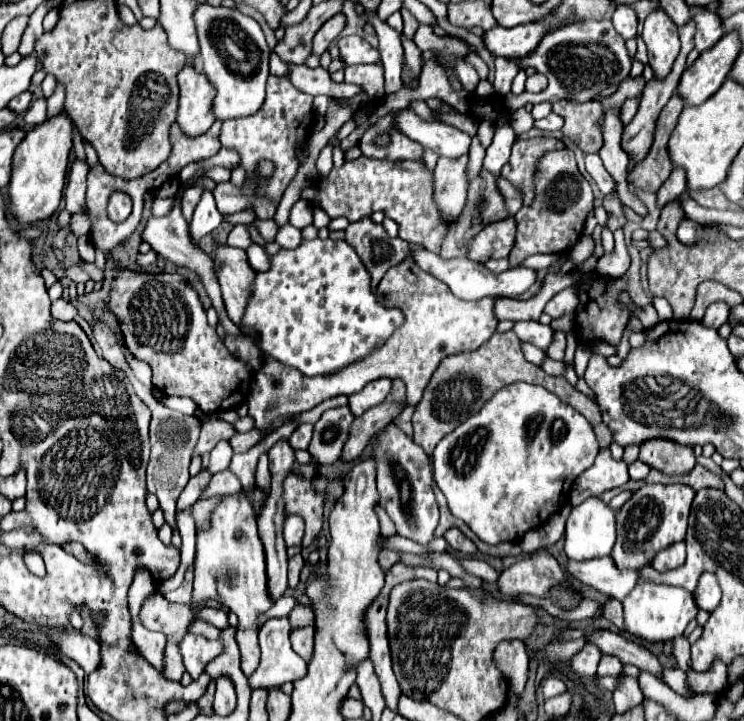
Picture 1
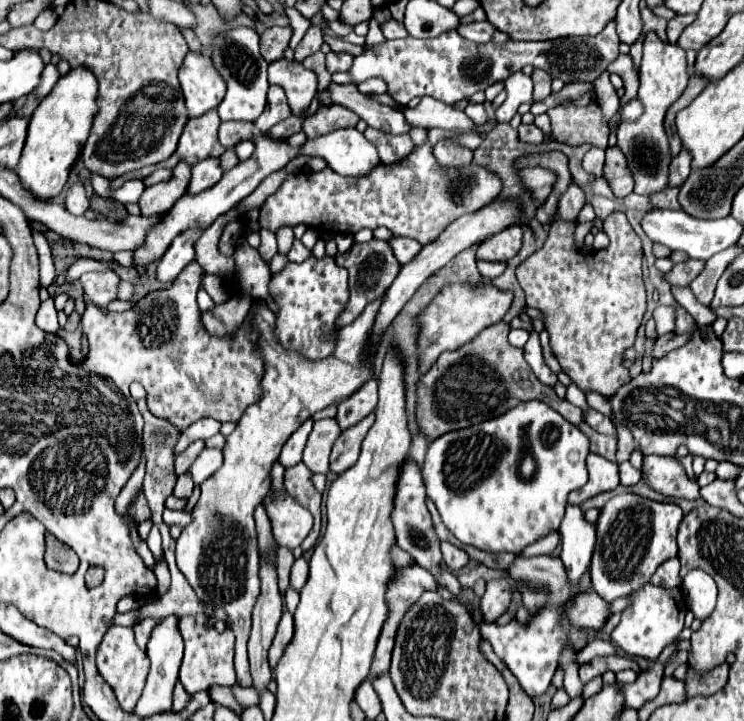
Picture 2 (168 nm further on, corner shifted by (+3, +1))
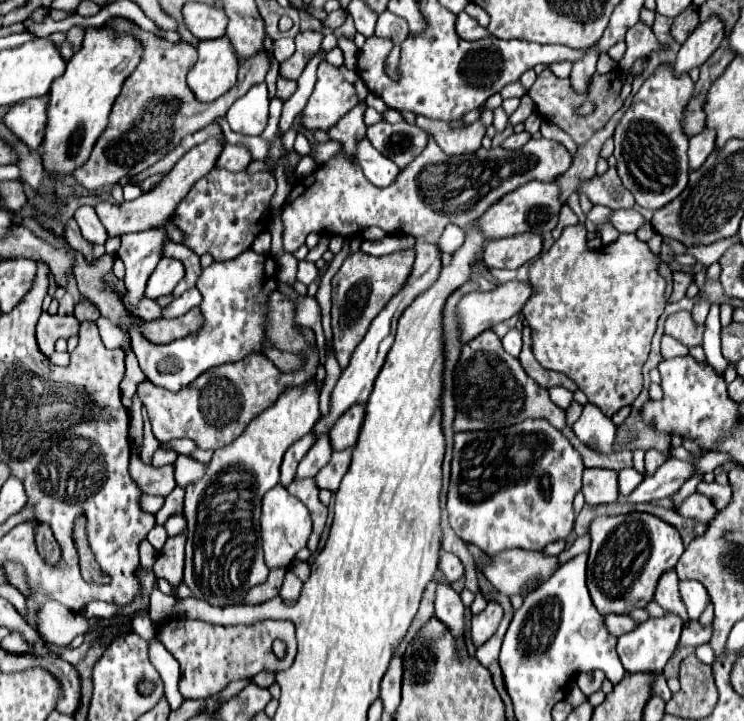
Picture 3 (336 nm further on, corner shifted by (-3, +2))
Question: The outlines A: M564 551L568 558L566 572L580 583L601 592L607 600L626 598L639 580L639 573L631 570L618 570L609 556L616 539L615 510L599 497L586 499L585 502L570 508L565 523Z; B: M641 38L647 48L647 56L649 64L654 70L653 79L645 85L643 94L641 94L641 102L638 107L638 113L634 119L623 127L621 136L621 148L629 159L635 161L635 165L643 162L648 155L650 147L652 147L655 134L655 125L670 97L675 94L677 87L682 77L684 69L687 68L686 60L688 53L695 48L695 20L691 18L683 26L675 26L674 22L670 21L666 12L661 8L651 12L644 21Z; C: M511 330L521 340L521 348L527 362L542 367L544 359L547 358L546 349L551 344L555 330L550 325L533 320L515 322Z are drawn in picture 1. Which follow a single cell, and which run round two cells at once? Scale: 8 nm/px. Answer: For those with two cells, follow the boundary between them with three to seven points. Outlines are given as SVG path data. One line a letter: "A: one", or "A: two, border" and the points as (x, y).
A: two, border (608, 556), (604, 555), (584, 560), (568, 560)
B: two, border (678, 27), (677, 36), (680, 49), (672, 64), (672, 69), (662, 79), (653, 79)
C: two, border (521, 343), (527, 341), (545, 351)

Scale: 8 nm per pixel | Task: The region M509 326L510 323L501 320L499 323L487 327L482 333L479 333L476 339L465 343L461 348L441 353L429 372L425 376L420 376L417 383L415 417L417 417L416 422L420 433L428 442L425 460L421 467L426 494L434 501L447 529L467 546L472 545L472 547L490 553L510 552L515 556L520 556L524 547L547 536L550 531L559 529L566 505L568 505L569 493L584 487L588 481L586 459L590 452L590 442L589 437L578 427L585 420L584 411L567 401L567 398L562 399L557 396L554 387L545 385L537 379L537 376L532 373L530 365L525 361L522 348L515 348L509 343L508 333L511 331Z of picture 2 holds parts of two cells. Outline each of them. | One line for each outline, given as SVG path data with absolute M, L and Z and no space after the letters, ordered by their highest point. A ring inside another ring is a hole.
M501 320L487 327L476 339L461 348L444 351L429 372L420 376L416 388L415 417L420 433L428 444L445 433L478 425L507 412L518 402L528 400L547 403L574 425L579 426L585 420L582 409L567 401L567 398L557 396L554 387L541 383L532 373L522 348L515 348L509 343L509 326L510 323Z
M528 400L518 402L512 409L507 412L490 418L488 421L482 421L478 425L472 425L464 429L458 429L441 435L431 444L428 444L425 460L422 468L422 479L425 484L428 498L435 503L441 516L441 520L447 529L457 537L457 539L467 545L476 547L481 551L490 553L510 552L515 556L522 554L523 548L528 547L530 543L540 540L541 537L547 536L550 531L558 530L562 517L564 517L568 495L571 491L579 490L584 487L588 481L587 457L590 452L589 437L579 429L577 425L567 421L565 417L560 416L555 409L551 409L547 403L539 400Z

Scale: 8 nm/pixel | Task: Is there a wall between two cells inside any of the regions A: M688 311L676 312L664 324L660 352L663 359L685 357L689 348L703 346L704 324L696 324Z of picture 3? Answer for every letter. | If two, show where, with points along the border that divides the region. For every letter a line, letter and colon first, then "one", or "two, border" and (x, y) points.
A: two, border (664, 334), (671, 335), (688, 348)

